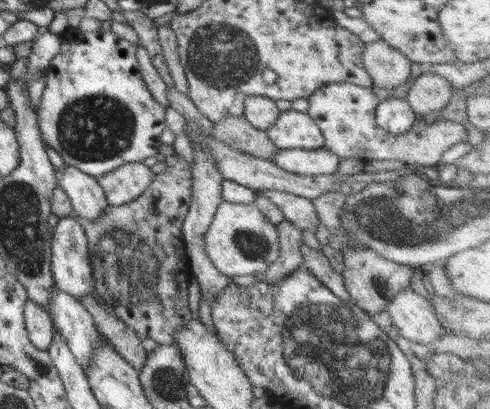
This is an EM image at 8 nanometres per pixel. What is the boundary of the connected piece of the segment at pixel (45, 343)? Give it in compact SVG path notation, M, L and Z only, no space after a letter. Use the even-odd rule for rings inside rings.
M27 299L24 305L24 324L29 341L36 348L48 351L56 332L50 314L35 301Z

